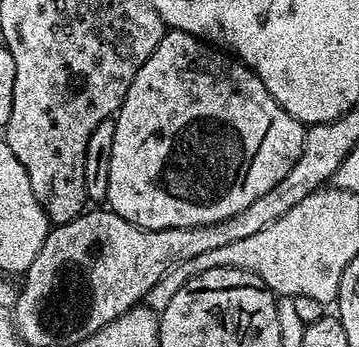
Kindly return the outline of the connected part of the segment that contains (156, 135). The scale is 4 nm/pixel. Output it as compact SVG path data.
M174 30L164 31L157 50L137 70L114 122L106 207L137 226L153 230L192 228L233 218L293 170L305 131L242 60L198 36Z

